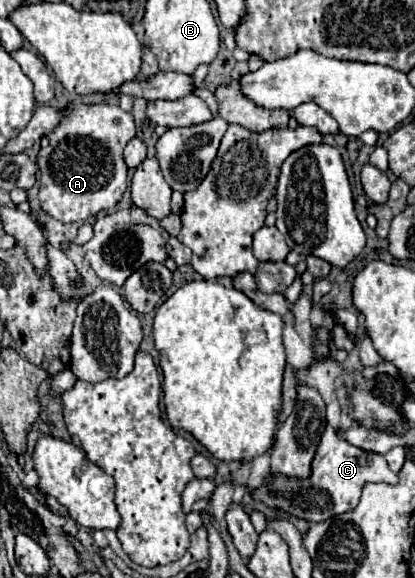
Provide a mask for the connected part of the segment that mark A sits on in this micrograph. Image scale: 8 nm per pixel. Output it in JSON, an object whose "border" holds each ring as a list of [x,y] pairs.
{"border":[[[80,104],[66,106],[58,128],[48,134],[48,148],[38,154],[40,168],[40,206],[62,222],[84,222],[100,210],[114,208],[126,190],[124,146],[136,136],[134,118],[120,106]]]}

